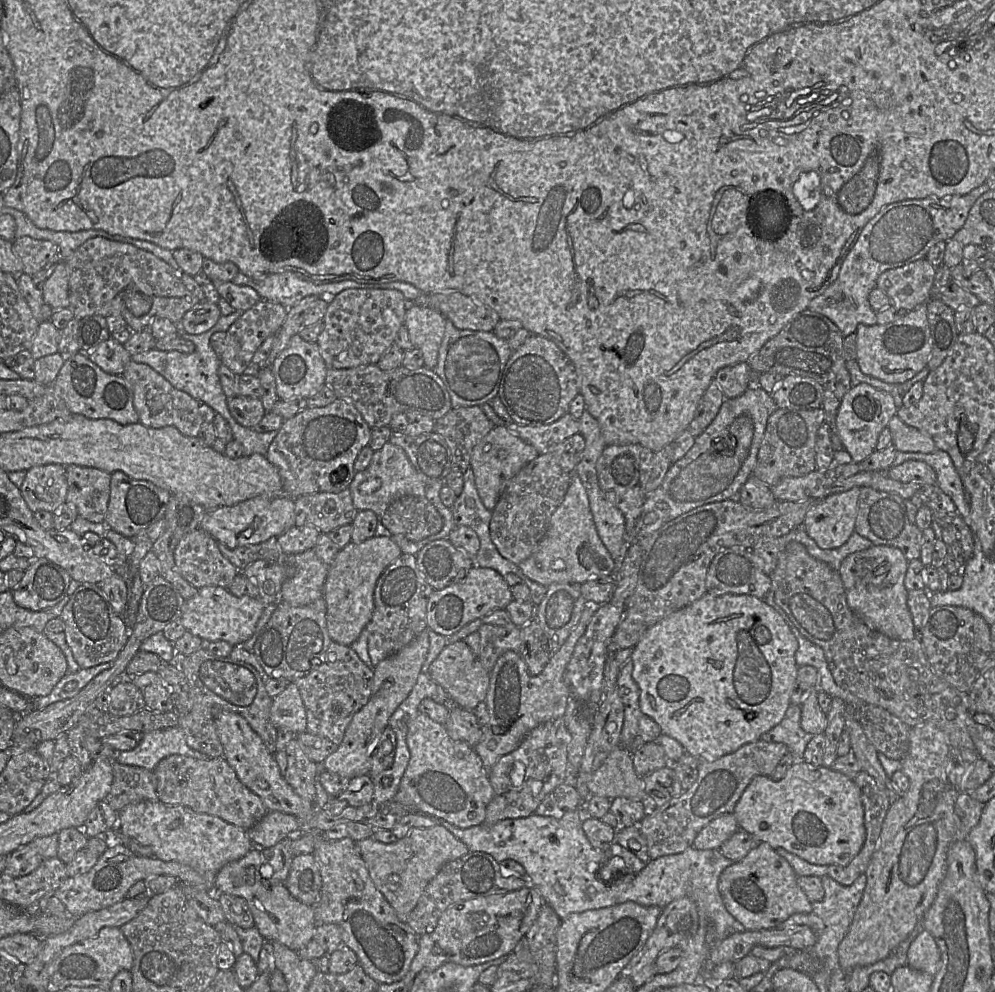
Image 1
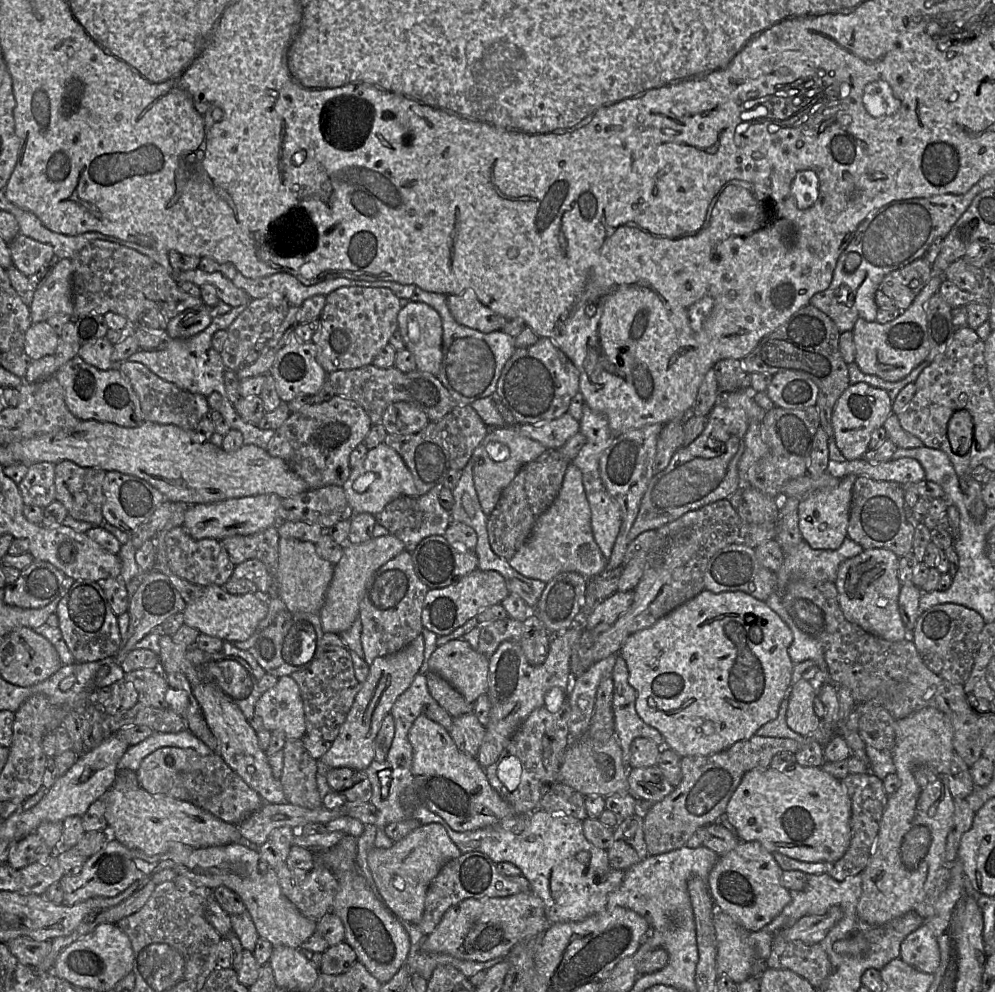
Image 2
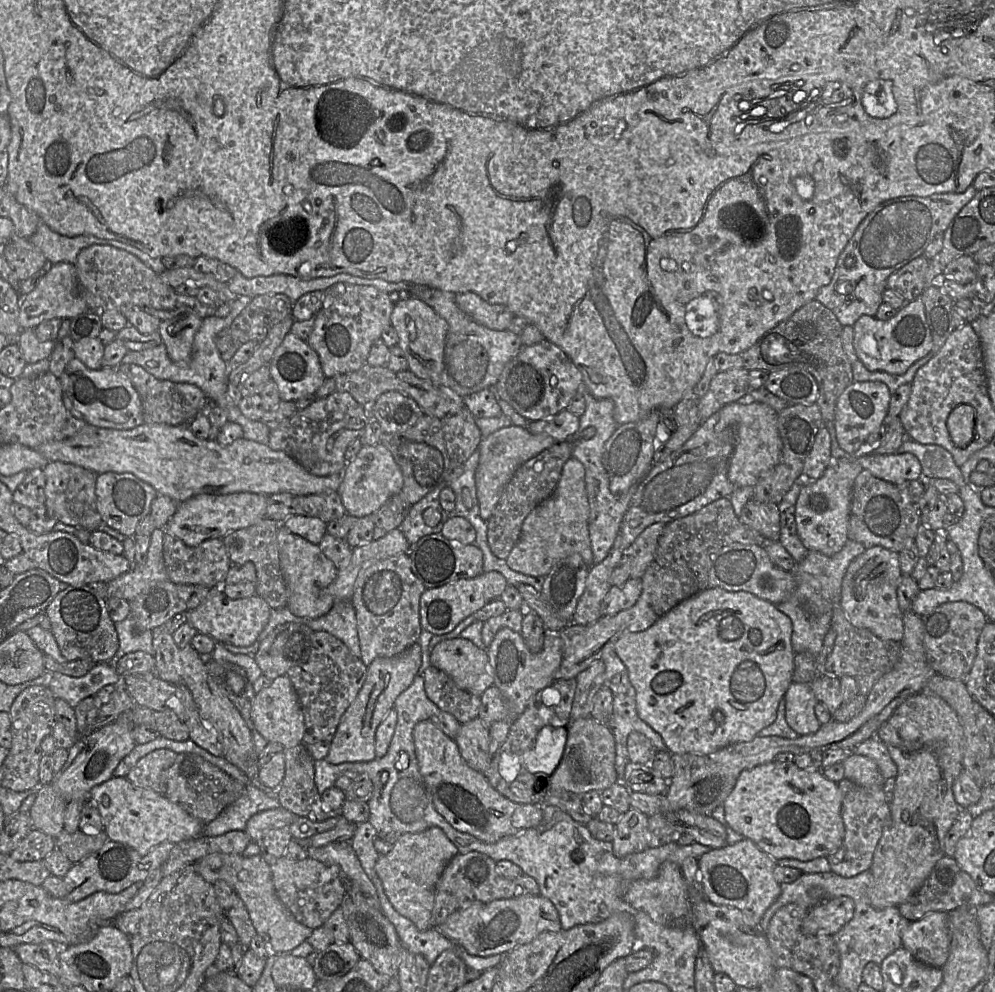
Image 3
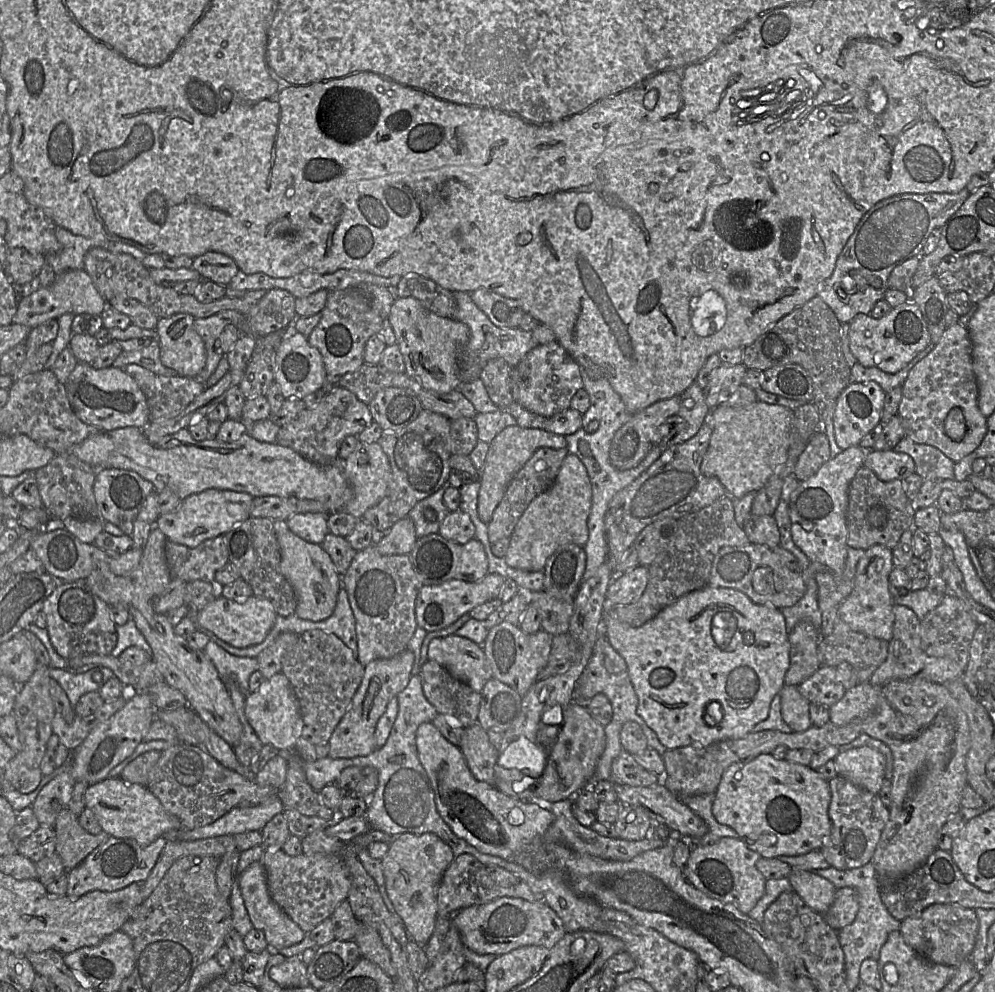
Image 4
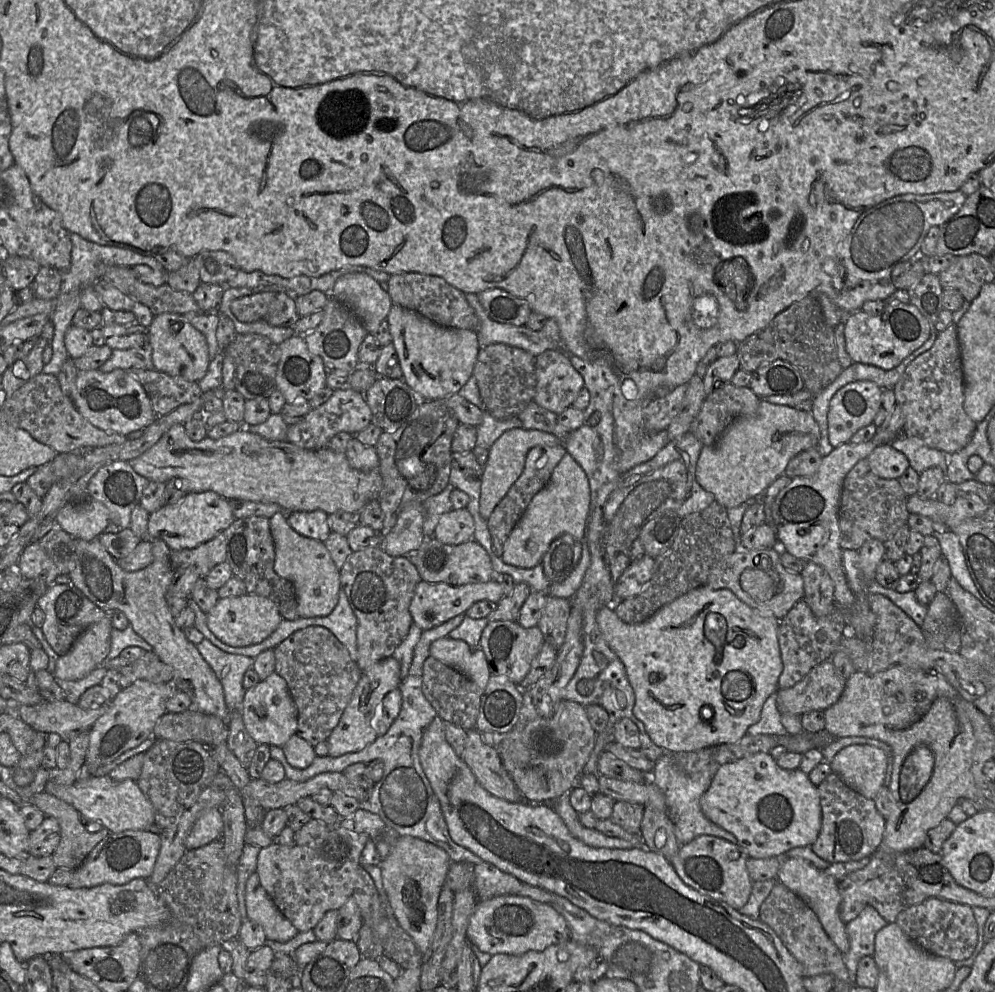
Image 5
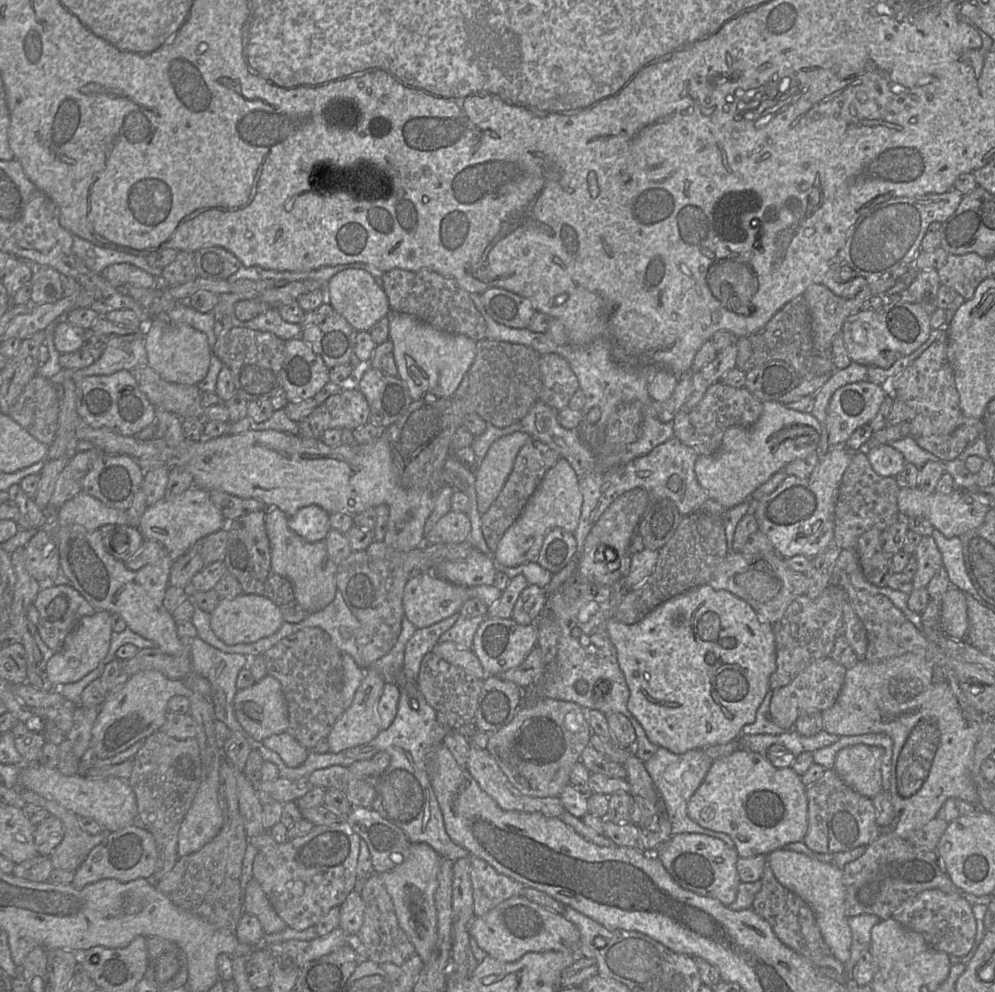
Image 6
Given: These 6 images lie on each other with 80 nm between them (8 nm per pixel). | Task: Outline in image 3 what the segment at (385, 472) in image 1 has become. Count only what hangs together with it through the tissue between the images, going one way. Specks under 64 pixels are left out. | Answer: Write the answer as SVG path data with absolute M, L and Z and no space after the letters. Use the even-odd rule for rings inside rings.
M381 443L362 446L342 473L338 489L346 514L361 518L379 509L390 497L398 495L403 486L403 475L390 451Z

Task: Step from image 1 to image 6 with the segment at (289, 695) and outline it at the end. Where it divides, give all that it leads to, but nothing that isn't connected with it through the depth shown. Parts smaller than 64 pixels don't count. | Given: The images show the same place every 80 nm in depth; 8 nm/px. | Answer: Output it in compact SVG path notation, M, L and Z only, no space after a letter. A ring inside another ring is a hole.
M267 675L252 686L240 689L234 697L234 713L246 733L257 741L284 733L287 731L288 707L281 683L274 677Z

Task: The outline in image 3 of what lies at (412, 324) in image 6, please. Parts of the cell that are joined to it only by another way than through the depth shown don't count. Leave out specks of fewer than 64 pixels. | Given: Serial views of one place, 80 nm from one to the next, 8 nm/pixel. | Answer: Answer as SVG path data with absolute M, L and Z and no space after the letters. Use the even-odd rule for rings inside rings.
M400 297L394 305L391 326L397 332L398 346L406 356L408 370L419 378L427 379L435 385L446 386L444 349L448 323L445 319L420 299Z

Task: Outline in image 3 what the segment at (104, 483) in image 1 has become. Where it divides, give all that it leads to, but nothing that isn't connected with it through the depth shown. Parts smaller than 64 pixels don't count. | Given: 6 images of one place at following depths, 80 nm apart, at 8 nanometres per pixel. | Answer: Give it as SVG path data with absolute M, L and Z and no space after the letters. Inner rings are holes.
M62 461L49 462L43 468L43 472L46 477L45 505L58 521L91 532L98 529L101 523L104 523L97 509L96 481L98 473Z

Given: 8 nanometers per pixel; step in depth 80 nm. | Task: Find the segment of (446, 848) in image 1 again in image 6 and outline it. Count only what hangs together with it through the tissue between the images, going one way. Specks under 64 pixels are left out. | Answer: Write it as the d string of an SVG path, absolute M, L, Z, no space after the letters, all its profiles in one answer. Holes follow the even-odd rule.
M411 843L407 858L394 869L380 874L393 902L398 923L424 964L430 960L437 939L435 892L441 860L441 856L428 844Z

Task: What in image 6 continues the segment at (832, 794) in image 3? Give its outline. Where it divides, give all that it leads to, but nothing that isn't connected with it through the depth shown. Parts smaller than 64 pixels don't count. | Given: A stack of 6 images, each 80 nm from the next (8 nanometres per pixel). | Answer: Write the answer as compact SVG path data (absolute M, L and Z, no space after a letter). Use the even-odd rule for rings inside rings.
M737 750L712 762L703 782L688 801L687 814L703 828L727 834L740 858L767 856L790 843L803 841L808 829L806 788L801 776L791 767L776 768L766 754Z

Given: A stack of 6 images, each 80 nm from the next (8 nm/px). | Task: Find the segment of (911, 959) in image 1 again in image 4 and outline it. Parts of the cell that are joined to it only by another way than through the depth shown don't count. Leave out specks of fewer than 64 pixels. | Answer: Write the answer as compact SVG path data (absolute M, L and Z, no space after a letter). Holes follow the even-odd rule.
M936 903L926 907L917 916L901 921L899 931L904 941L925 959L943 965L956 966L970 959L978 933L979 922L974 909L959 904Z

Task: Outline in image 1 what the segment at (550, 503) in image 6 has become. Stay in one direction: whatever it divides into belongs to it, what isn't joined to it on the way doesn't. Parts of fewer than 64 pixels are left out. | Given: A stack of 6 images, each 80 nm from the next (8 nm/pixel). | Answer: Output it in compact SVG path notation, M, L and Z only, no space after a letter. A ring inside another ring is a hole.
M576 473L571 474L570 486L552 515L544 538L536 550L518 566L525 576L546 587L553 583L583 584L593 578L616 573L616 563L597 533L586 490Z

